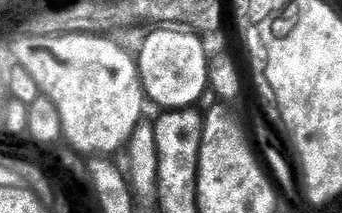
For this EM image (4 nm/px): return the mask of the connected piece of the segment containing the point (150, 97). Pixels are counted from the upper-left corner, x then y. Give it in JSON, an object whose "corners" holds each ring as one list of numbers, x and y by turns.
{"corners":[[156,27,147,34,138,56,140,82,145,98,161,110,190,109,197,104,209,86,208,60,203,40,195,32,183,27]]}

